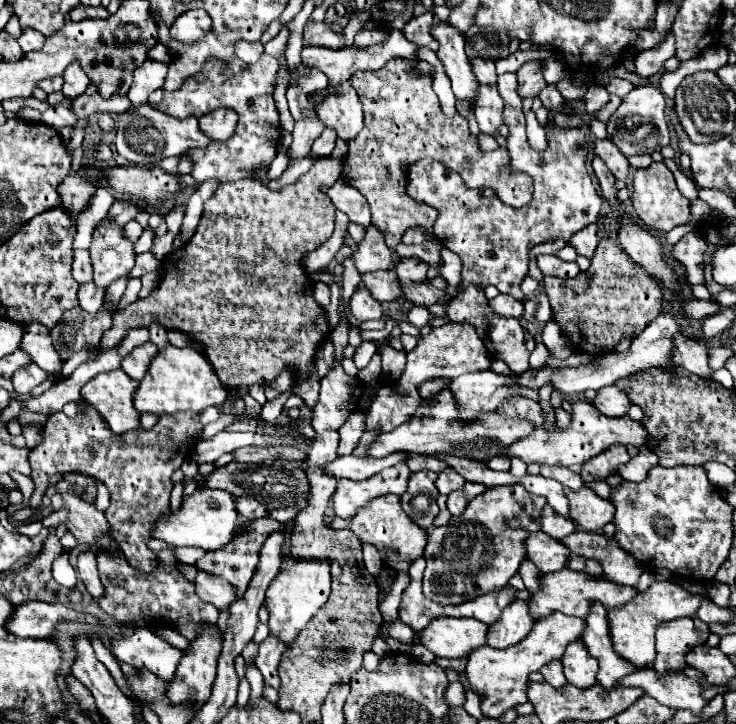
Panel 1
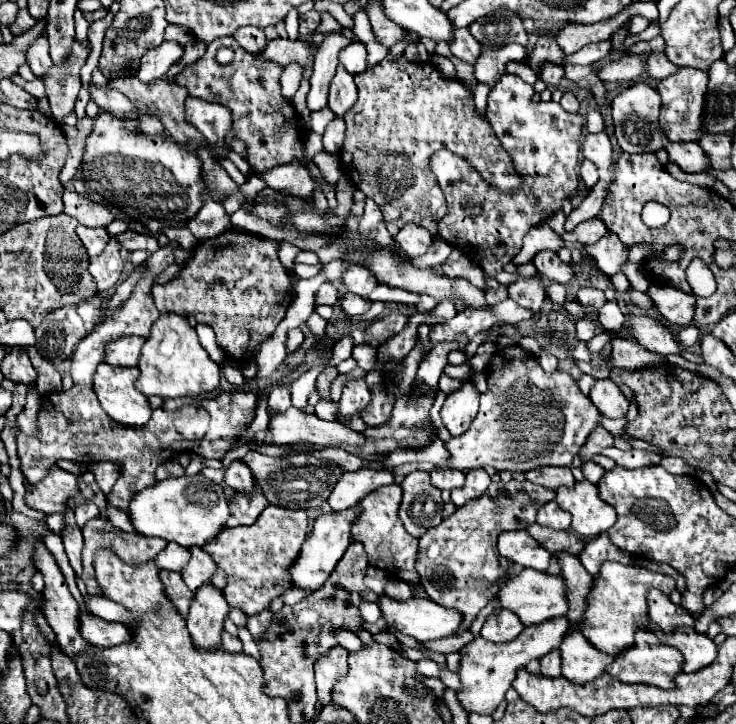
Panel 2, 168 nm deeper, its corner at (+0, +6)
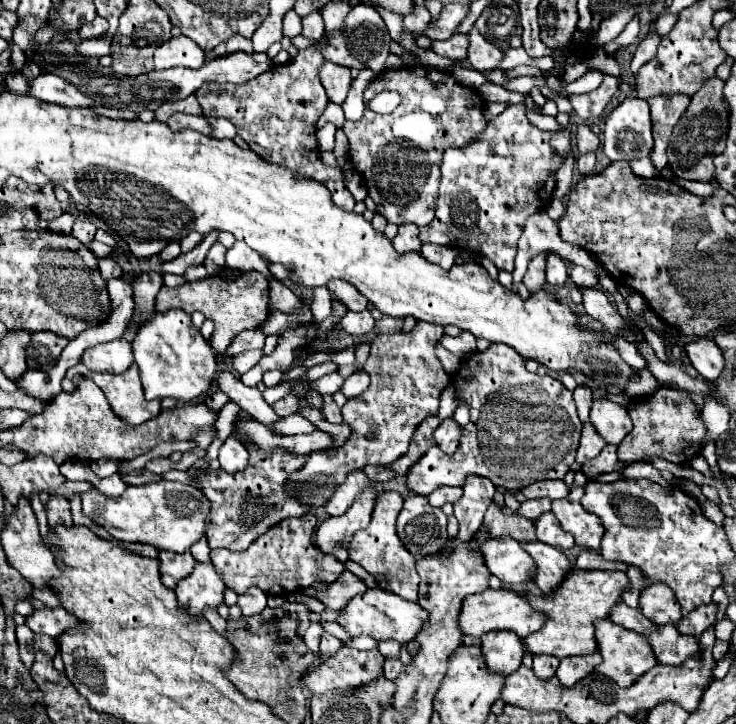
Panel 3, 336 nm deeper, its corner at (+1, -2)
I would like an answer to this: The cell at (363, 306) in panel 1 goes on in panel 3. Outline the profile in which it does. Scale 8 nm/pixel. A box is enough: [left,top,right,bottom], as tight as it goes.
[341,311,375,337]

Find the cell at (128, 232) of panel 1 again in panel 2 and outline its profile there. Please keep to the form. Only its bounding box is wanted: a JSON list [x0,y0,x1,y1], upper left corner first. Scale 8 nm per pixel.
[88,237,124,291]

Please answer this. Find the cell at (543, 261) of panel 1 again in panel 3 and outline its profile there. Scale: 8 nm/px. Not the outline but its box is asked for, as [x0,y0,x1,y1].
[547,253,567,287]

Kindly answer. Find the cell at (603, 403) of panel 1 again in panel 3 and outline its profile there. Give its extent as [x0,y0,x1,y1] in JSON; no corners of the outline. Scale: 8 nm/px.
[591,399,633,445]

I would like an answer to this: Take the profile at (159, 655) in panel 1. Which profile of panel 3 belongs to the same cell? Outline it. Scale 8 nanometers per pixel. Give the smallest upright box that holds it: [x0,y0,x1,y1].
[25,607,79,637]

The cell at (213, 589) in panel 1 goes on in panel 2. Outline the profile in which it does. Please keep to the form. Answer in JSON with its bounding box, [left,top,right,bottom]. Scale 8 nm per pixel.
[182,547,216,591]

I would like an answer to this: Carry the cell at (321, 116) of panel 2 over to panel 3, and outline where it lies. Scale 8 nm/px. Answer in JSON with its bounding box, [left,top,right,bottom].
[317,103,345,129]

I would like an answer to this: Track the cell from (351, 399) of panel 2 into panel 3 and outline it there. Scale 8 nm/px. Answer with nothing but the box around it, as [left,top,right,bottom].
[341,371,369,399]

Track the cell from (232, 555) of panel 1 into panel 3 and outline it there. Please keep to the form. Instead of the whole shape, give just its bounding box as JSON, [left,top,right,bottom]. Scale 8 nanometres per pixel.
[211,513,345,593]

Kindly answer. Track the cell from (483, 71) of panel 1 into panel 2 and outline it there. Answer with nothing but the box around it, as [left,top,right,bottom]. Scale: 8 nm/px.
[452,29,480,65]

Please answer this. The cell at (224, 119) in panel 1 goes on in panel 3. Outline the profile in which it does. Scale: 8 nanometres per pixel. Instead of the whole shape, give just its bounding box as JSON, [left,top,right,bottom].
[167,113,211,135]

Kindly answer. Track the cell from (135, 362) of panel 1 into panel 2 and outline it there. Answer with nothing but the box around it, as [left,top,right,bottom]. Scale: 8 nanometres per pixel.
[106,337,144,367]

